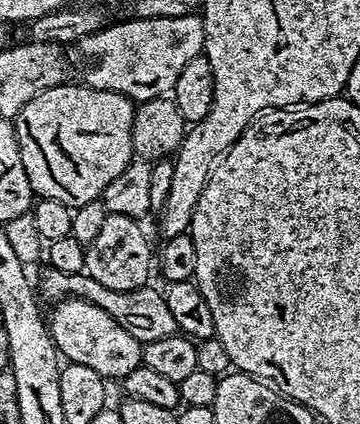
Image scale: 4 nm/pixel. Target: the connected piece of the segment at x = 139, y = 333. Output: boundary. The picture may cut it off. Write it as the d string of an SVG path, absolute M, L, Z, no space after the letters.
M49 267L41 275L39 295L42 300L60 301L72 297L86 299L88 303L99 305L99 309L115 317L115 321L119 321L119 325L123 325L123 329L127 329L127 333L131 333L131 337L135 337L142 345L159 341L159 337L171 337L178 334L175 317L171 317L171 309L167 309L164 294L160 290L156 291L153 285L146 285L134 291L116 291L107 289L107 285L99 285L99 281L95 281L84 273L79 275L59 273L59 269Z

